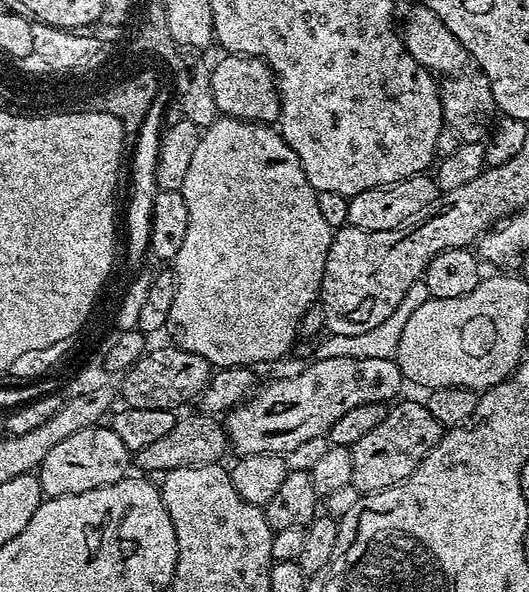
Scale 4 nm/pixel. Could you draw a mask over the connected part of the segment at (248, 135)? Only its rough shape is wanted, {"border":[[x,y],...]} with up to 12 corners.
{"border":[[217,116],[180,193],[166,333],[257,367],[333,227],[271,124]]}

